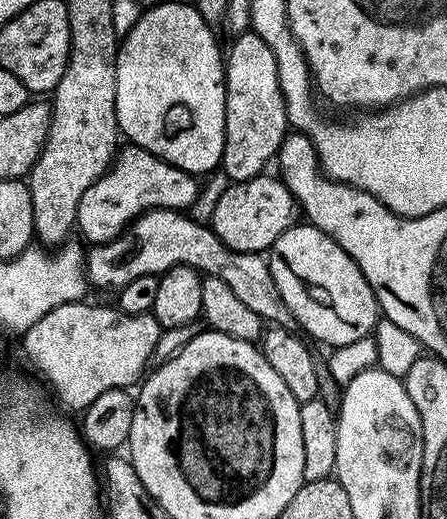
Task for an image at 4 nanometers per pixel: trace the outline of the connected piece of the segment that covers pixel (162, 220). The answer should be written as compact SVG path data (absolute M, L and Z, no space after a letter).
M151 210L142 213L138 218L129 223L116 238L105 244L92 246L85 255L85 277L90 286L112 287L118 289L135 277L145 275L161 275L169 268L178 266L191 267L203 275L221 277L225 285L232 290L243 305L257 313L262 322L266 324L285 328L286 331L298 330L298 323L293 317L292 311L285 305L280 291L273 281L270 264L260 253L253 251L231 251L219 238L216 237L210 226L196 222L190 216L173 210Z

